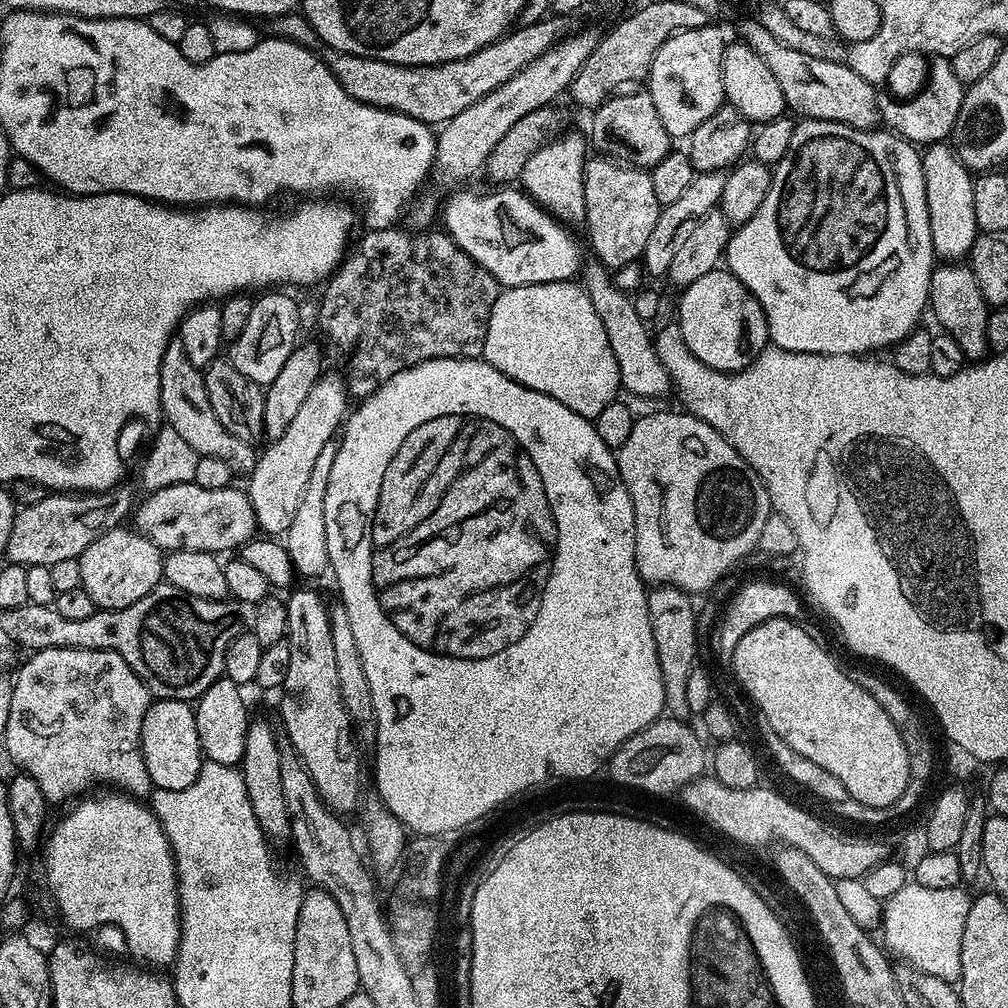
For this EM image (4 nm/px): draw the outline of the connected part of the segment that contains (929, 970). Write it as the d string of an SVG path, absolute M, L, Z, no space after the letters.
M915 882L905 884L898 894L894 894L883 905L884 908L884 940L887 951L893 957L901 956L905 965L926 976L937 976L949 982L960 979L960 951L962 950L962 930L966 926L966 914L970 910L972 900L964 893L963 887L950 890L930 890Z

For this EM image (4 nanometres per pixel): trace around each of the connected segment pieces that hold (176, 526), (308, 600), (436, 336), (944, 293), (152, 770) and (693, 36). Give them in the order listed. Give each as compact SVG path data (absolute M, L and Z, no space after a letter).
M188 483L182 485L167 486L167 488L158 490L157 492L149 492L144 496L145 500L139 501L138 507L134 512L134 520L136 516L136 524L134 523L135 531L142 533L146 538L150 538L150 542L154 542L154 546L158 546L165 553L177 552L178 550L202 550L203 552L210 552L213 554L221 554L220 552L228 552L233 550L239 550L244 547L244 543L247 540L253 539L257 535L258 529L256 526L256 515L252 509L252 503L248 497L247 491L236 489L236 486L229 486L222 490L202 490L202 486L197 484Z
M298 588L286 600L290 668L282 687L284 697L280 700L280 720L288 735L287 743L304 763L321 800L336 814L355 813L362 800L360 756L356 753L357 745L348 744L350 721L338 690L338 669L334 667L334 642L330 642L328 611L318 593Z
M388 230L383 233L384 236L384 252L388 255L388 261L383 264L380 260L372 260L368 264L368 269L364 272L364 252L360 248L353 247L351 251L345 255L340 261L339 268L329 275L326 283L323 285L324 297L320 300L320 328L324 331L324 336L337 348L340 352L348 352L352 348L352 357L348 360L348 372L346 371L346 383L349 393L353 397L363 398L374 394L374 390L378 390L390 378L394 378L394 374L398 374L402 370L406 370L415 364L421 364L427 360L434 358L458 358L459 360L475 360L483 357L484 343L486 342L486 330L490 322L490 310L494 310L494 302L499 298L502 291L502 285L494 277L492 277L485 268L478 262L474 262L474 258L470 258L470 254L466 254L460 247L452 241L452 237L443 230L425 231L416 241L413 242L404 232L396 232L397 230Z
M940 262L933 267L932 285L928 291L930 312L936 315L943 331L958 346L962 346L965 361L979 362L989 355L986 342L986 322L990 305L982 298L982 290L978 290L978 282L971 268L964 262Z
M153 699L146 710L146 718L142 718L140 745L153 789L162 792L186 790L186 786L196 781L200 767L204 765L204 753L198 742L196 709L186 700Z
M710 22L700 29L674 34L664 43L662 50L658 50L648 71L646 90L654 102L654 110L658 110L658 118L662 118L662 126L666 126L673 138L691 136L706 118L710 118L710 114L725 107L722 74L725 47L723 30Z

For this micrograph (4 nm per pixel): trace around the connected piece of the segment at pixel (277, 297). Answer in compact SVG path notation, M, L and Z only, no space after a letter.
M268 290L261 300L257 299L250 310L250 318L238 334L238 338L231 341L226 359L238 370L238 374L246 374L255 384L267 386L278 378L282 366L286 366L286 358L296 349L300 332L300 308L292 296L287 296L284 290Z

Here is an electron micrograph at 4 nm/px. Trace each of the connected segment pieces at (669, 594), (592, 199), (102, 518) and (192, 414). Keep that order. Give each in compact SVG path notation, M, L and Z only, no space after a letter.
M669 584L653 587L648 592L648 613L650 626L654 634L654 650L658 654L658 670L662 672L664 683L664 706L667 715L672 718L684 718L689 715L686 706L686 678L690 678L696 660L696 612L692 609L693 597L681 588L671 588Z
M596 154L584 165L584 219L588 240L597 261L609 270L635 264L643 257L646 242L662 205L654 195L651 171Z
M125 486L107 488L105 492L83 494L50 494L42 502L23 506L14 518L14 530L10 530L10 542L6 542L3 555L7 563L43 564L75 560L102 534L121 527L129 519L134 508L132 492Z
M173 338L166 346L160 363L160 412L165 416L166 424L179 433L183 441L195 450L199 457L209 456L226 462L237 477L247 477L256 465L257 449L253 445L242 442L242 438L234 438L222 422L218 422L218 414L214 414L214 406L210 406L210 398L206 394L206 382L201 369L190 362L186 354L186 346L182 346L179 338Z

